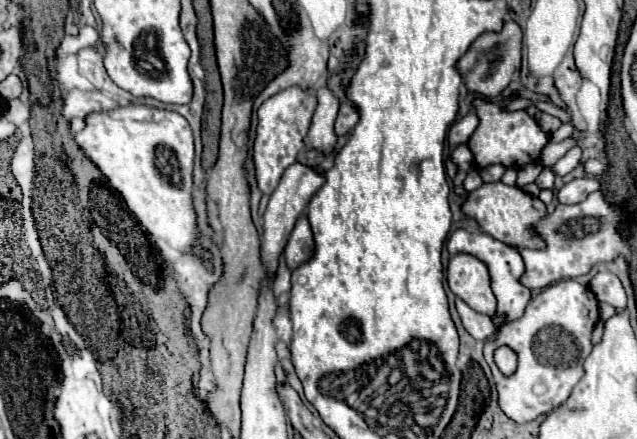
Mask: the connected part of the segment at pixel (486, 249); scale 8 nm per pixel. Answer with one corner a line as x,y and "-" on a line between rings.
455,230
451,236
449,236
449,242
447,242
447,250
451,256
455,254
473,254
477,256
479,260
483,260
487,266
489,266
489,274
493,278
493,294
497,298
497,310
493,314
493,324
495,326
503,326
511,320
517,320
523,316
525,308
527,308
527,302
531,298
531,290
527,286
521,284
521,278
525,274
525,264
523,264
523,258
521,254
505,244
505,242
499,242
495,240
493,236
485,234
485,232
467,232
467,230

